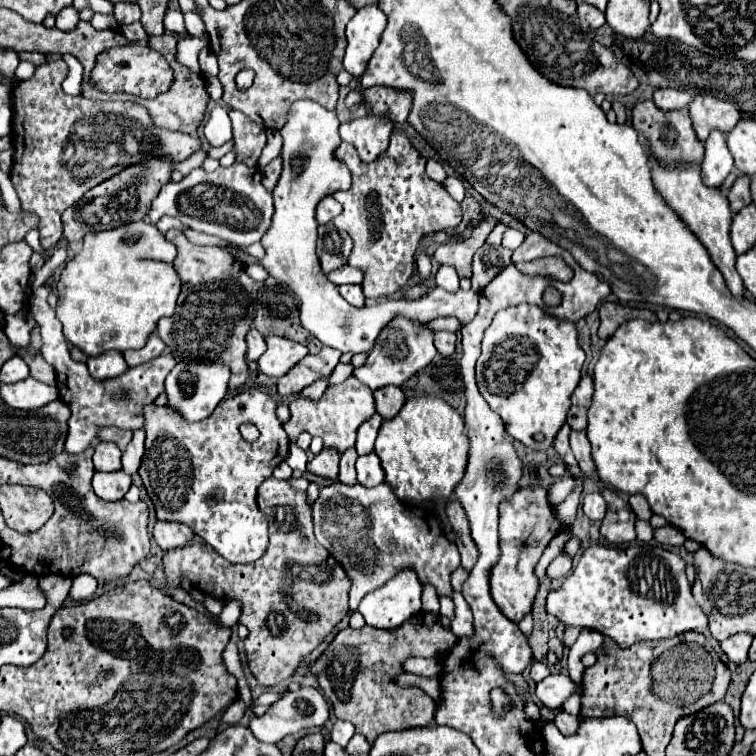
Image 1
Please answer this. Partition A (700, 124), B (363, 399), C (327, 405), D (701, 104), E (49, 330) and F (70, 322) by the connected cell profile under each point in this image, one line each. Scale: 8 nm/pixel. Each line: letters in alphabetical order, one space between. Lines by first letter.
A D
B C
E
F

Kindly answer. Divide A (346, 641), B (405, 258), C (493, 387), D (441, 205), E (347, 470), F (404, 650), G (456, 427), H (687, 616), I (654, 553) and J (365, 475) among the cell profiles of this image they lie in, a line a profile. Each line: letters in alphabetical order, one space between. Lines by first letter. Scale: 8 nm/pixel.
A F
B D
C
E
G
H I
J

